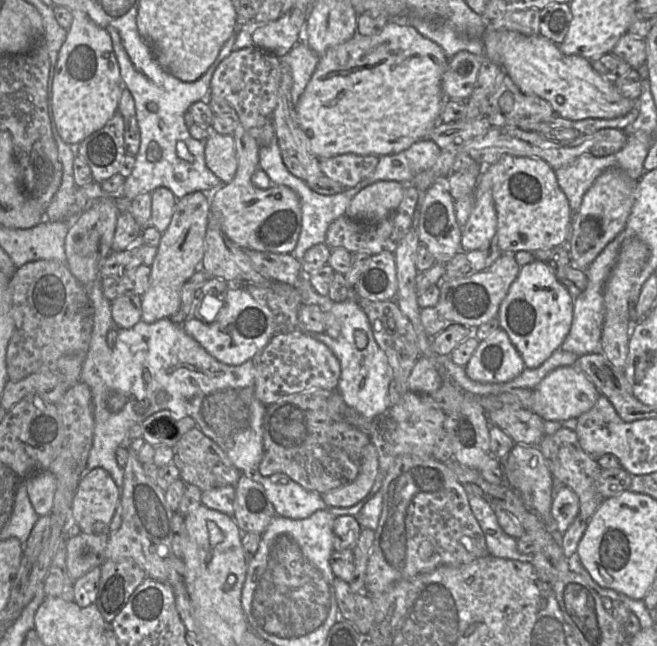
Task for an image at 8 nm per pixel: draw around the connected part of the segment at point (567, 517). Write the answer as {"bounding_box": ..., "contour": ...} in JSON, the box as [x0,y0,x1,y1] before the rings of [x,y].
{"bounding_box":[551,482,579,533],"contour":[[[554,482],[554,496],[551,504],[551,517],[558,531],[563,533],[579,514],[578,495],[568,486]]]}

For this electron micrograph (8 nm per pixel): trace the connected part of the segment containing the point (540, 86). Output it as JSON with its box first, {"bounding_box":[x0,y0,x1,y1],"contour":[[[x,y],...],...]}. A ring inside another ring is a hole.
{"bounding_box":[482,30,636,121],"contour":[[[510,30],[487,31],[482,42],[484,57],[498,64],[523,93],[546,100],[563,118],[572,121],[613,119],[636,107],[636,101],[622,96],[613,82],[594,70],[589,60],[563,54],[559,45],[540,35],[526,36]]]}

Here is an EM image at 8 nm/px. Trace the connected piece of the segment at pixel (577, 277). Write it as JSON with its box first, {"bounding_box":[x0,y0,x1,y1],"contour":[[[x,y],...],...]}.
{"bounding_box":[546,245,588,297],"contour":[[[567,245],[551,250],[553,250],[553,256],[546,263],[572,297],[578,297],[587,288],[588,277],[586,273],[573,266]]]}

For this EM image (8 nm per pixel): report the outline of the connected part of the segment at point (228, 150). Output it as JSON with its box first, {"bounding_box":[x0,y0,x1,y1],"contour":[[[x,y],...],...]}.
{"bounding_box":[204,127,238,184],"contour":[[[212,127],[205,129],[208,131],[208,136],[204,140],[205,164],[224,184],[228,184],[233,180],[238,166],[233,136],[218,134]]]}

